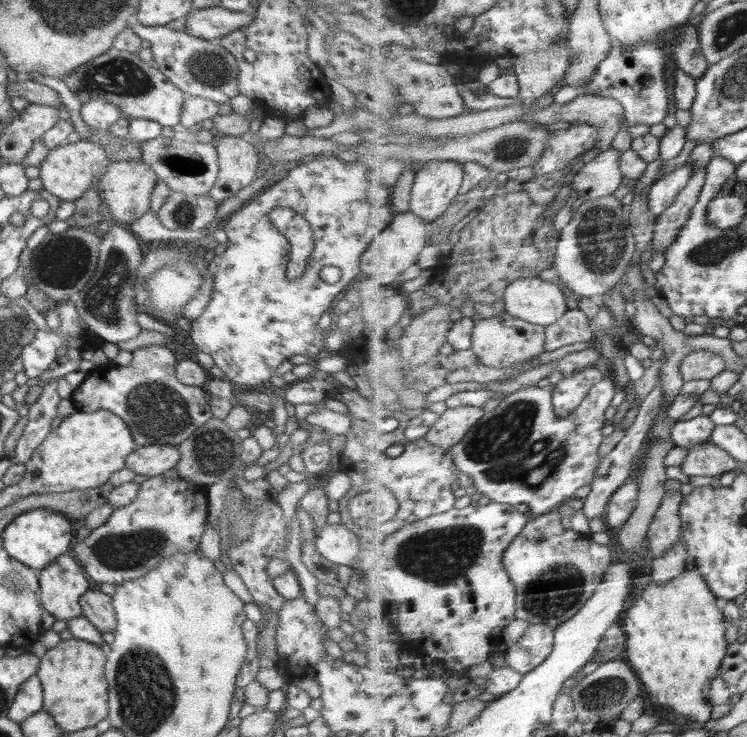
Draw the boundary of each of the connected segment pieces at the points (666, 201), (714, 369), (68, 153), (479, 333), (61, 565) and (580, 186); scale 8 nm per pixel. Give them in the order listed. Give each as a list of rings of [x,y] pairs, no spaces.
[[[685,164],[673,173],[660,178],[652,187],[648,196],[648,204],[652,213],[657,218],[662,216],[665,210],[674,205],[681,192],[693,180],[696,168]]]
[[[699,350],[684,359],[682,374],[690,382],[695,380],[710,379],[720,376],[728,369],[727,360],[713,350]]]
[[[80,140],[50,149],[40,163],[39,177],[47,192],[61,202],[73,202],[82,197],[84,192],[97,188],[100,177],[107,171],[110,162],[107,152],[98,143]]]
[[[508,311],[490,318],[477,317],[477,325],[473,332],[473,349],[484,364],[496,368],[508,368],[519,362],[533,360],[546,352],[547,326],[537,325],[518,318]]]
[[[62,554],[40,571],[39,601],[42,608],[58,620],[82,617],[80,597],[90,582],[85,570],[71,554]]]
[[[611,148],[599,153],[579,170],[572,186],[580,193],[580,199],[586,202],[614,195],[614,192],[624,184],[622,155],[622,151]]]

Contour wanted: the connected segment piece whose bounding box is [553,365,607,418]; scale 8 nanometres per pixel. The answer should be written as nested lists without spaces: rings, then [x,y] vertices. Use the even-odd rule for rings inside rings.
[[[590,365],[573,377],[564,376],[553,390],[556,414],[560,418],[572,416],[582,406],[582,402],[590,396],[592,388],[604,380],[606,375],[607,373],[602,366]]]

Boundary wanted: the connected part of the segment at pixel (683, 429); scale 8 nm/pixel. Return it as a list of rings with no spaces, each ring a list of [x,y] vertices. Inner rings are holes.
[[[700,416],[694,420],[678,422],[672,429],[672,438],[678,447],[692,450],[708,442],[716,428],[717,425],[710,416]]]

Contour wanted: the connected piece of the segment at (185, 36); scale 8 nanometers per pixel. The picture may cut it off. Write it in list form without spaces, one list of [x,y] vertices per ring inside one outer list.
[[[136,15],[129,18],[129,27],[142,39],[148,40],[152,45],[151,50],[153,60],[156,62],[156,68],[168,77],[172,84],[175,84],[186,96],[201,96],[209,98],[220,104],[221,102],[230,102],[233,96],[241,94],[238,86],[238,62],[234,56],[222,46],[217,45],[214,41],[204,38],[196,38],[188,34],[185,30],[169,29],[167,26],[144,26],[137,20]]]

